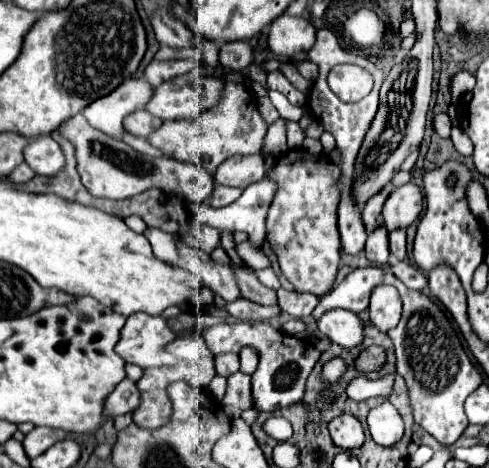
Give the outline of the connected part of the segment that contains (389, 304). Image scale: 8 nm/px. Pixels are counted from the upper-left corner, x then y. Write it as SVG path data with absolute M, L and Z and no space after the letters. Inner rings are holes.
M376 285L372 289L368 311L370 311L370 323L386 333L388 329L392 329L392 325L400 321L402 301L398 291L392 285Z

